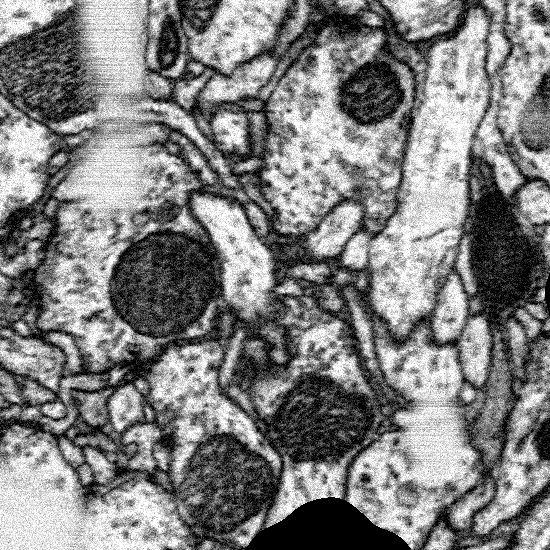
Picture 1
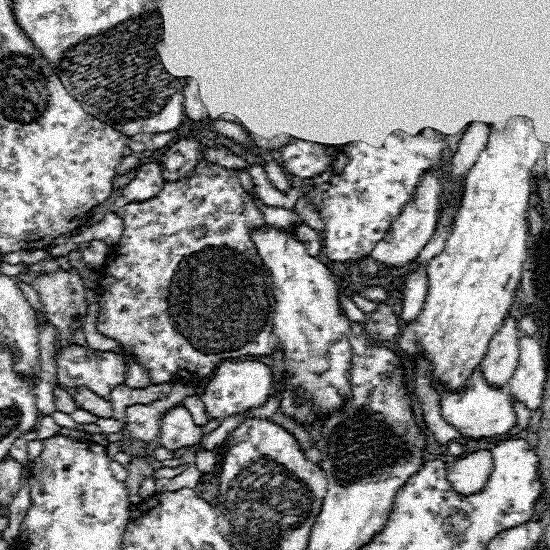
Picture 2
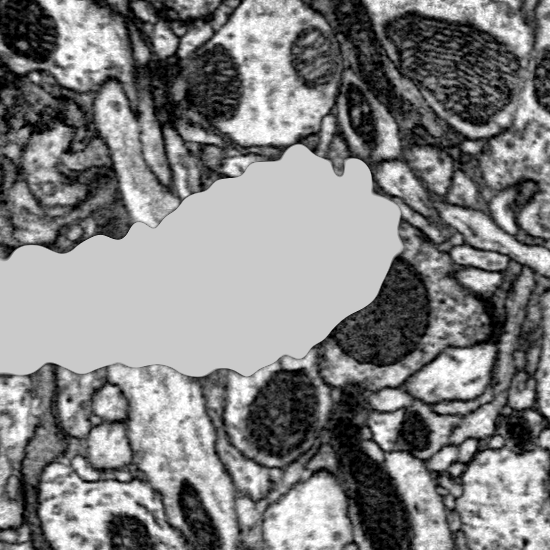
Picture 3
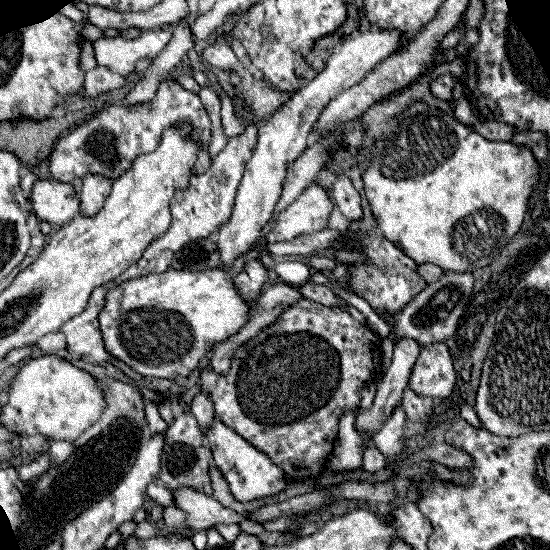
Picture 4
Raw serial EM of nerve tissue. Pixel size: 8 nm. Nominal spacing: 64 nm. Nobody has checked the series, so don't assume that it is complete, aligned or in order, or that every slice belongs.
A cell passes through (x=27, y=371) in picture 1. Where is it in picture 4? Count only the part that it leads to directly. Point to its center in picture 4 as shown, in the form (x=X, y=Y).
(x=251, y=476)

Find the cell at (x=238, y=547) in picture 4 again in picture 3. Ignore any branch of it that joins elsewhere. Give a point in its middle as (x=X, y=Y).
(x=523, y=395)

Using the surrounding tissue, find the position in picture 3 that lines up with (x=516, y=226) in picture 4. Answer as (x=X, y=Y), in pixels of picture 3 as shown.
(x=319, y=22)

